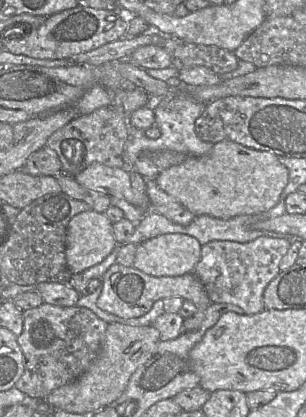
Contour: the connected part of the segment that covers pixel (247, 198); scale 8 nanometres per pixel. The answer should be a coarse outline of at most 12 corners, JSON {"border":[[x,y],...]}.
{"border":[[220,141],[157,176],[195,216],[272,209],[289,171]]}

